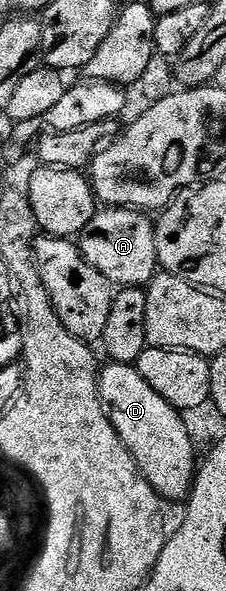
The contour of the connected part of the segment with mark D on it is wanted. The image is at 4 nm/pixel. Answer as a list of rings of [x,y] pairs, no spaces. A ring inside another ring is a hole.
[[[104,364],[99,374],[99,398],[103,408],[109,411],[111,426],[117,431],[123,446],[133,455],[143,478],[164,502],[182,502],[195,484],[197,447],[189,439],[180,410],[165,403],[165,399],[149,387],[134,364]]]

